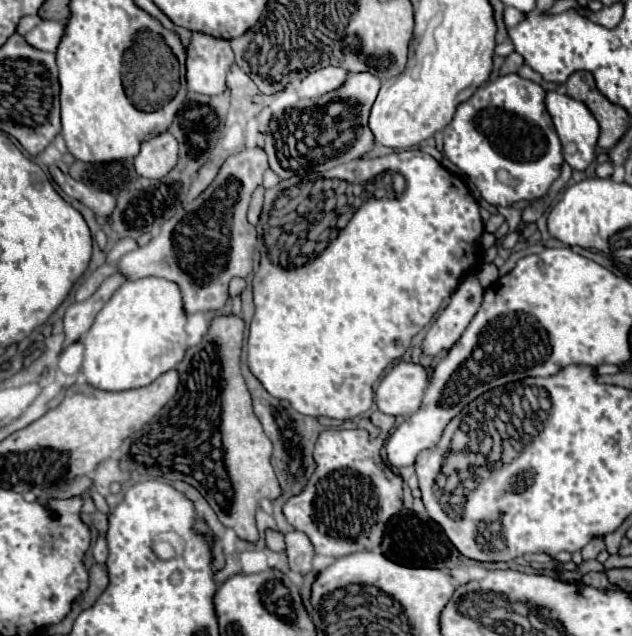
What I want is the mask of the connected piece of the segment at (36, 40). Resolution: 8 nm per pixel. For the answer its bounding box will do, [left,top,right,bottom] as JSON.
[24,21,64,53]

